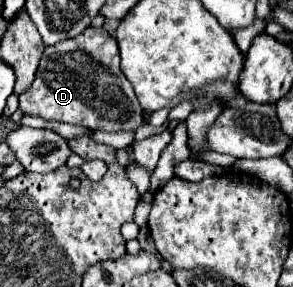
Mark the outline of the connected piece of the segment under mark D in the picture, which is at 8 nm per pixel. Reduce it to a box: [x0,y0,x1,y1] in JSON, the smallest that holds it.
[20,28,146,132]

